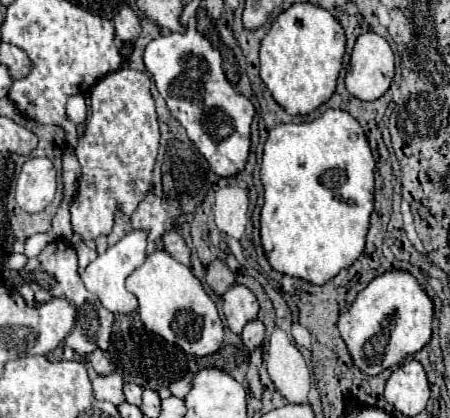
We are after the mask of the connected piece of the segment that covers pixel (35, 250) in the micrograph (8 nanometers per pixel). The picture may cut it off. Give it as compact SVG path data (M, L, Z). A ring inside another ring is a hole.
M36 233L36 235L32 235L32 237L28 237L26 239L26 255L28 257L36 257L48 243L52 243L54 239L52 239L52 235L50 233Z

